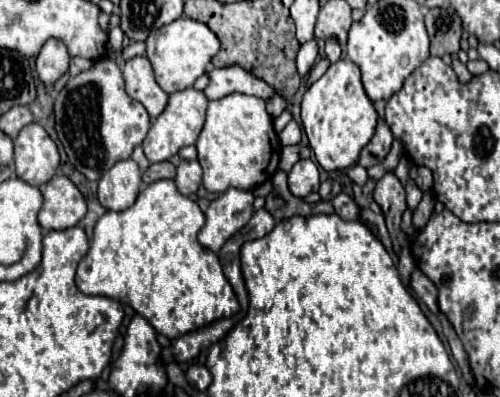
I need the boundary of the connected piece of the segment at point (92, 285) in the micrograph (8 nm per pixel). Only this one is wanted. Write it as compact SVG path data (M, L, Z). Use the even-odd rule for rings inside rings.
M157 180L143 188L137 202L121 212L105 212L93 230L87 256L77 268L77 286L87 296L107 296L129 304L163 336L175 340L209 326L213 320L231 318L239 312L237 296L223 274L219 258L197 242L197 232L205 224L205 214L195 200L177 192L173 180Z

